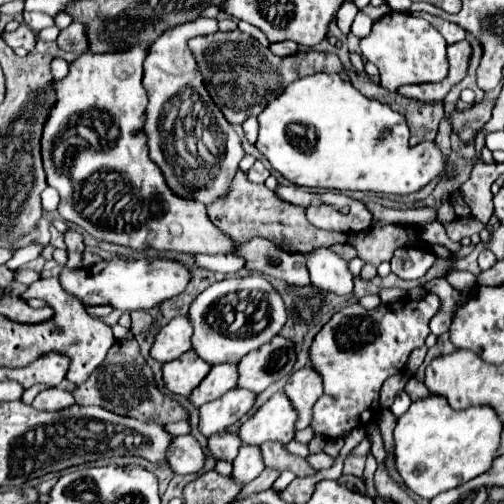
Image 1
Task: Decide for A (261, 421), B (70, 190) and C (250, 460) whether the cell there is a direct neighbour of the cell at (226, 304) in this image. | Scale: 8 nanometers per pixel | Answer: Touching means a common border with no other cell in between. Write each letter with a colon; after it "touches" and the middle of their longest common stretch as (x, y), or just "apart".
A: apart
B: touches (257, 273)
C: apart

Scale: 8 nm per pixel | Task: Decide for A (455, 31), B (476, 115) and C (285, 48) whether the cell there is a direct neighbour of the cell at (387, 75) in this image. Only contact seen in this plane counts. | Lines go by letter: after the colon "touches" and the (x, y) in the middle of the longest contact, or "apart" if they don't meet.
A: touches (430, 25)
B: apart
C: apart

